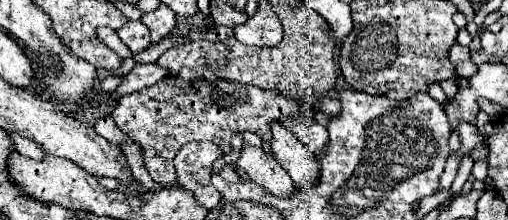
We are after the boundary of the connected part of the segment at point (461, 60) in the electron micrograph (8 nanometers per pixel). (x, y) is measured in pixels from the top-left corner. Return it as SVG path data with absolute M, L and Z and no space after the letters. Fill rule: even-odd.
M454 43L452 45L452 51L450 51L450 61L452 65L456 67L458 71L458 77L472 77L476 73L476 65L472 65L470 61L470 49L468 47L462 47L460 43Z

